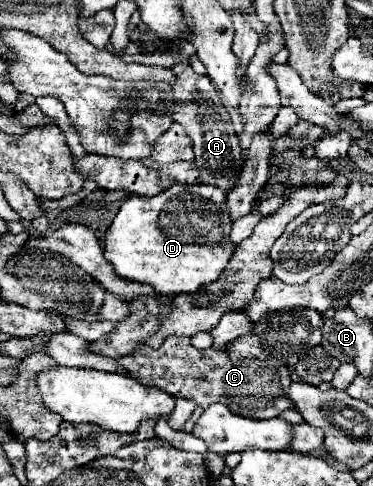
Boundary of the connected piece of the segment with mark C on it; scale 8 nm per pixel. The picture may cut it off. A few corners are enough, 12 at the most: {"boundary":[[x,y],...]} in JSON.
{"boundary":[[257,335],[223,351],[167,337],[117,363],[135,379],[251,419],[293,405]]}

